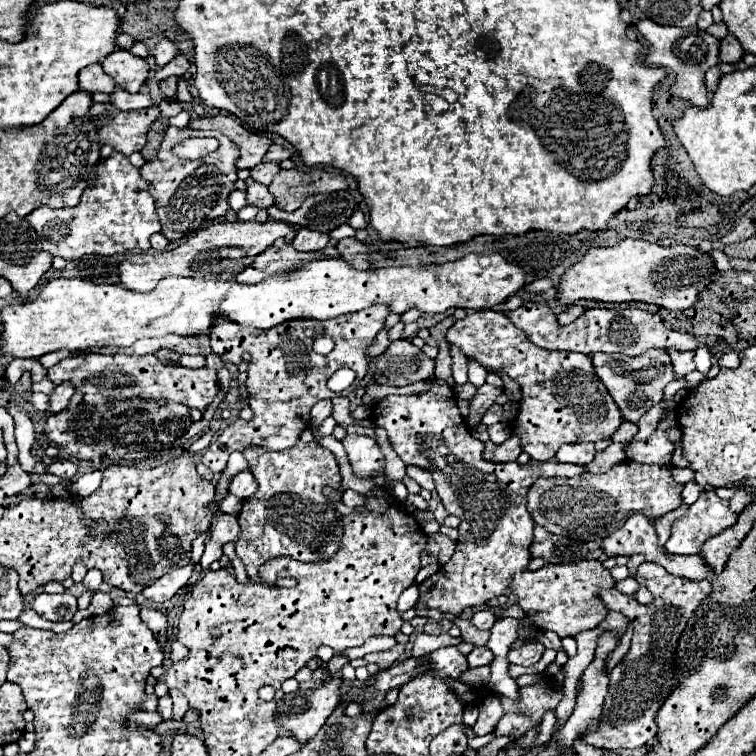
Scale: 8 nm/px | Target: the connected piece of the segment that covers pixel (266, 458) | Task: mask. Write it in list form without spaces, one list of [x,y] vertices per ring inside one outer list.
[[[297,442],[293,448],[281,450],[281,452],[269,452],[265,448],[245,448],[245,458],[249,460],[251,472],[259,484],[259,490],[249,498],[243,500],[243,508],[239,512],[239,524],[241,524],[241,540],[237,540],[235,544],[235,552],[241,558],[241,562],[247,568],[247,574],[251,580],[259,580],[257,578],[257,568],[275,556],[291,556],[295,560],[301,562],[319,562],[319,560],[327,560],[331,558],[337,548],[339,548],[339,540],[341,540],[341,526],[337,522],[337,514],[331,506],[327,506],[329,502],[323,498],[321,488],[325,484],[339,488],[341,484],[341,474],[339,474],[339,466],[335,456],[323,448],[321,444],[313,442]]]

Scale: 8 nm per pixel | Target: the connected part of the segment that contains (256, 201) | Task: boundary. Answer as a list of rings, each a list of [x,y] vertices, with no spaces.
[[[251,184],[247,188],[247,204],[253,204],[253,206],[259,206],[259,208],[269,208],[273,204],[273,196],[271,192],[267,190],[267,186],[263,184]]]

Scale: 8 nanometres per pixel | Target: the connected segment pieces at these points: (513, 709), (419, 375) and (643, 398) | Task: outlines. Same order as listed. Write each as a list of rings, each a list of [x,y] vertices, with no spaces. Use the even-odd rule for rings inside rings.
[[[537,684],[531,688],[521,688],[519,704],[501,696],[501,704],[505,714],[513,714],[513,718],[501,718],[497,724],[497,736],[513,734],[519,738],[529,728],[541,724],[541,716],[545,710],[551,710],[559,704],[563,696],[561,684]]]
[[[393,340],[375,364],[375,382],[389,386],[407,386],[417,380],[429,380],[433,376],[435,360],[423,350],[413,346],[411,340]]]
[[[649,348],[647,352],[629,358],[629,356],[613,356],[613,354],[593,354],[595,374],[601,378],[611,398],[619,406],[621,414],[629,422],[639,422],[639,418],[655,406],[663,398],[663,388],[675,380],[675,372],[671,368],[671,358],[663,348]]]

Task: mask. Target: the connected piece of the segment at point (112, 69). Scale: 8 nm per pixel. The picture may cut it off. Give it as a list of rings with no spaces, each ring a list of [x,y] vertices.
[[[115,48],[115,52],[105,56],[101,66],[105,74],[113,76],[117,86],[121,86],[127,92],[139,92],[149,72],[149,66],[143,58],[133,56],[129,50],[123,50],[123,48]]]

